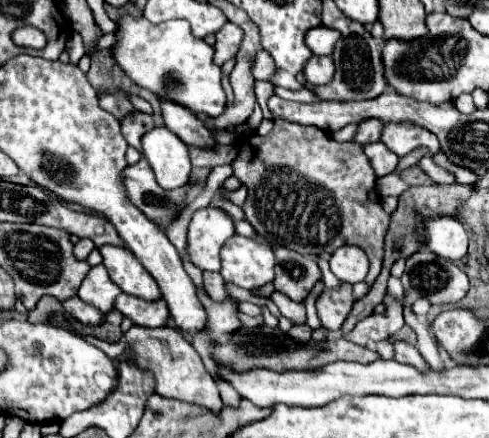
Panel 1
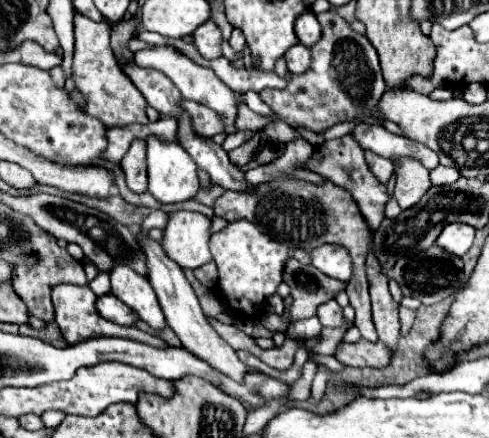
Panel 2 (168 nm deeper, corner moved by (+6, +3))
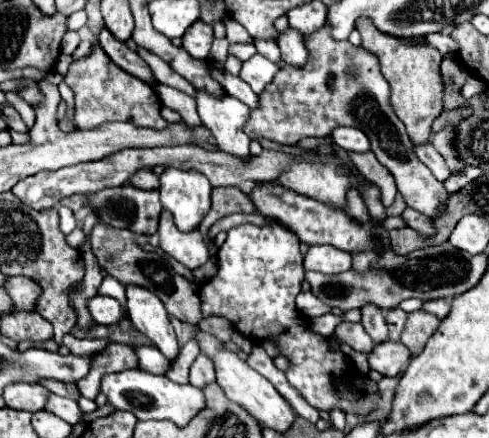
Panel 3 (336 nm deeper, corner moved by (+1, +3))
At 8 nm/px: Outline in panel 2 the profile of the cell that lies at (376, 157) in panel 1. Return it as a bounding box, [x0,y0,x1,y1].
[364,151,394,183]

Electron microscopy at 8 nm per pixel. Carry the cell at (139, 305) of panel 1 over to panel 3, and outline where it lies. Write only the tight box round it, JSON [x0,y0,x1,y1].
[89,295,125,325]

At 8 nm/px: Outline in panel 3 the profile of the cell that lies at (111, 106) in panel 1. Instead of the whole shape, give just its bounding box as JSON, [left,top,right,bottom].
[65,41,167,129]

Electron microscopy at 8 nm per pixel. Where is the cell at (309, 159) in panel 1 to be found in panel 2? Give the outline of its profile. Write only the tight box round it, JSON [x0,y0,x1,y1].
[214,179,378,341]

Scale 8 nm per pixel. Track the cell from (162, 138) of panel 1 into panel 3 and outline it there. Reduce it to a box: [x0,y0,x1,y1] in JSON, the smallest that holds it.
[159,167,211,231]

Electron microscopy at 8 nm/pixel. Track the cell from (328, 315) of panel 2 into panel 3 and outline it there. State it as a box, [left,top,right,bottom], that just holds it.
[335,321,375,353]

